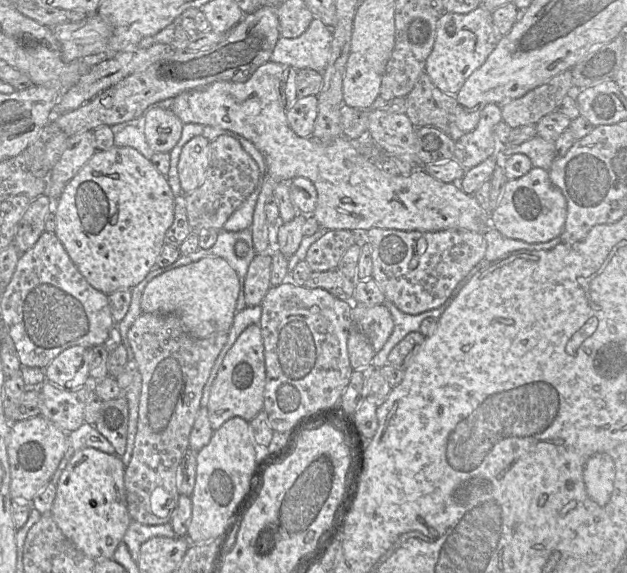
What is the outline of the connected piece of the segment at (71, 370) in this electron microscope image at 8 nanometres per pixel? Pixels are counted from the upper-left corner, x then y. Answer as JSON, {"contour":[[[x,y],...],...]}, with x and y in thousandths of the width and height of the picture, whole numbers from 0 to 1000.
{"contour":[[[118,604],[105,609],[70,644],[73,665],[108,681],[131,675],[142,661],[147,625],[145,606]]]}

